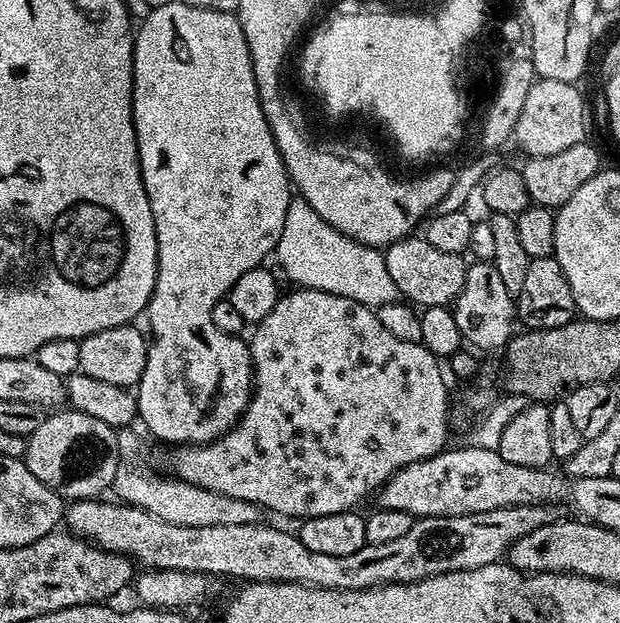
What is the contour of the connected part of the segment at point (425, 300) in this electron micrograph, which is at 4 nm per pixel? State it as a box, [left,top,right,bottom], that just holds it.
[384,235,468,307]

